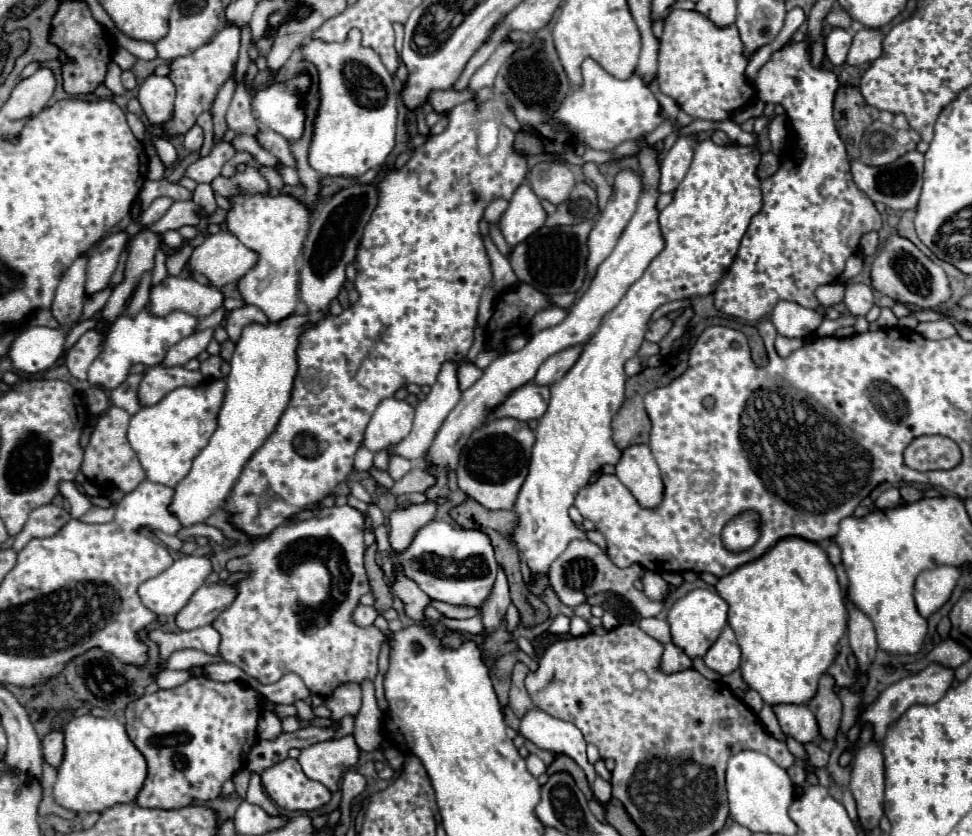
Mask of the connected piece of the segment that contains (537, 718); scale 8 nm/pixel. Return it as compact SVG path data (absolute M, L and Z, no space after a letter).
M532 709L520 721L520 735L550 753L564 753L572 757L586 771L588 781L594 781L594 765L586 757L588 743L576 725L560 721L540 709Z

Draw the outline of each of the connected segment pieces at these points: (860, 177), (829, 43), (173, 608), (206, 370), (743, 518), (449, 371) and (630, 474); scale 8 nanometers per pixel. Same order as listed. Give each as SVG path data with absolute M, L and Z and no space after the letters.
M910 151L910 153L902 155L900 159L896 159L894 163L884 165L884 167L870 167L870 165L864 165L864 163L852 159L850 167L852 167L854 183L874 203L884 203L886 207L890 207L894 211L908 211L908 209L916 209L918 207L920 189L922 189L922 173L924 173L924 155L922 153Z
M832 29L826 37L826 57L832 65L842 65L846 61L852 43L852 33L844 29Z
M184 555L184 557L176 559L172 563L172 567L168 567L158 577L152 577L152 579L144 581L138 587L138 595L140 595L142 603L144 603L144 607L152 609L152 613L156 613L158 617L162 617L162 615L176 615L188 603L192 593L204 583L204 579L208 577L210 571L212 571L212 563L206 557Z
M210 355L202 365L200 365L200 373L206 377L206 379L220 379L220 365L222 365L222 357L220 355Z
M754 511L738 515L724 527L722 539L726 549L730 551L738 553L738 551L750 549L758 539L758 515Z
M444 363L444 365L442 365L442 369L440 369L440 373L438 373L438 381L432 385L432 391L430 391L430 393L426 395L426 399L422 399L422 401L418 403L418 407L416 407L414 427L412 427L410 435L408 435L404 441L400 441L398 445L394 445L392 449L388 449L388 451L386 451L386 449L384 449L384 451L378 451L378 453L374 455L374 467L376 467L376 469L386 471L386 469L388 469L388 457L392 457L392 453L402 455L404 459L420 459L420 457L424 457L424 453L426 453L426 449L430 447L434 435L438 433L442 421L448 417L448 413L450 413L450 411L456 407L456 403L460 401L460 395L462 395L462 393L460 393L460 389L458 389L456 369L458 369L456 363Z
M630 445L616 463L616 477L630 489L642 507L656 507L662 501L662 479L648 445Z

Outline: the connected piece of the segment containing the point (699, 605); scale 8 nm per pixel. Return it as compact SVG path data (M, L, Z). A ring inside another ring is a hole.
M708 589L690 591L682 599L678 599L668 611L668 625L670 625L670 633L672 633L672 643L676 647L680 647L690 659L704 657L704 653L718 639L720 631L726 627L726 613L728 613L728 603L718 593L708 591Z

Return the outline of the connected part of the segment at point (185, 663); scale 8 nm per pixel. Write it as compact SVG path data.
M180 649L180 651L174 651L170 655L166 667L190 671L192 667L204 667L204 665L210 665L210 663L216 663L216 661L222 661L222 657L220 655L212 657L212 655L206 655L206 653L196 651L196 649Z

